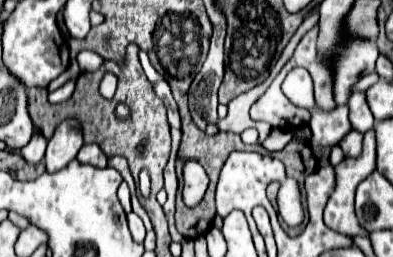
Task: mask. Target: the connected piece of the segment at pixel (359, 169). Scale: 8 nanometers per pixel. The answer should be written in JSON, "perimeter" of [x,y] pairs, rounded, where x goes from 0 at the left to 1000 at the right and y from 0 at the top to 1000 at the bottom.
{"perimeter":[[[939,506],[924,537],[924,584],[919,607],[908,615],[873,615],[852,654],[852,739],[837,763],[837,786],[827,802],[827,872],[863,903],[863,911],[883,911],[883,918],[908,918],[908,911],[929,911],[929,895],[913,879],[913,860],[903,833],[901,786],[903,747],[913,708],[924,708],[934,685],[944,685],[944,669],[954,661],[954,514]]]}

